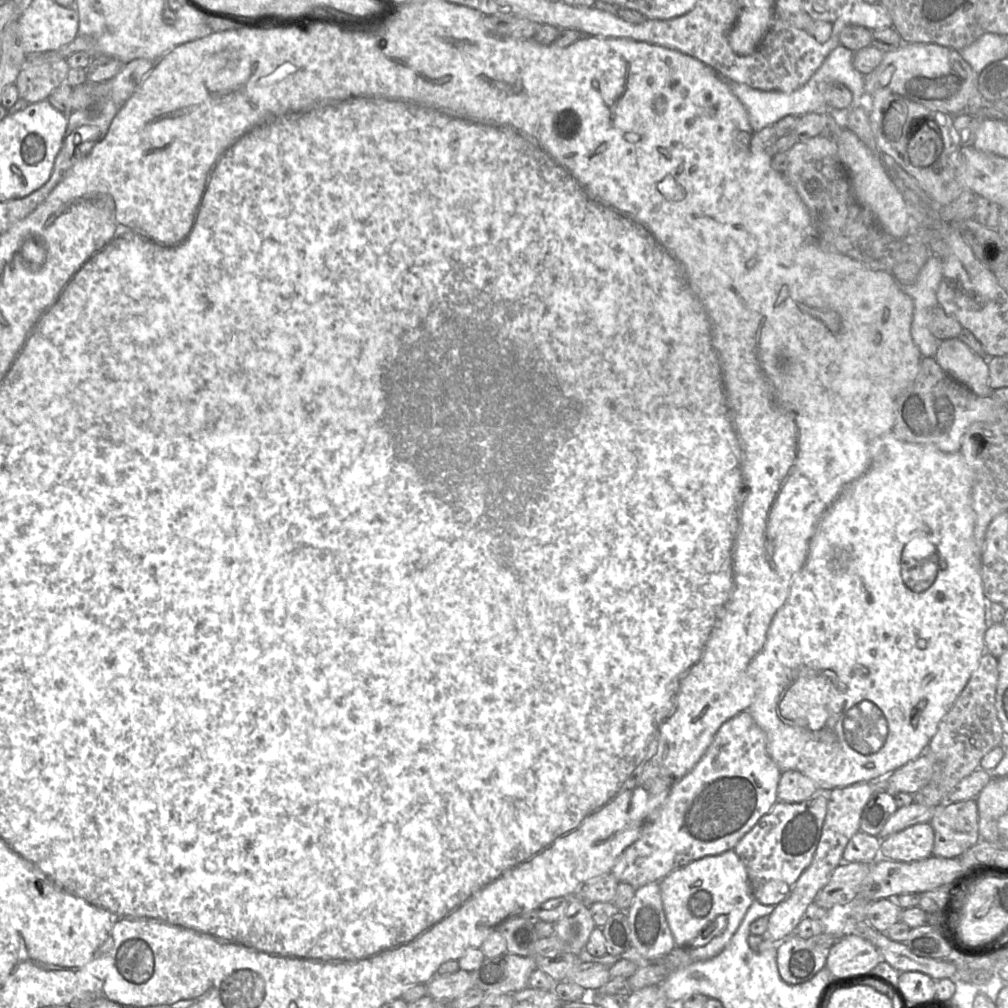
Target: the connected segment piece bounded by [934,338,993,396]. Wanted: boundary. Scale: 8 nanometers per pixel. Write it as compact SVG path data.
M959 338L940 342L934 359L951 378L979 396L991 395L988 357L974 353Z

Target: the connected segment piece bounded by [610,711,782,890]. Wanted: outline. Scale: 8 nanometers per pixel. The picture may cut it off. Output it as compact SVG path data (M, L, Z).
M745 711L729 719L716 732L712 742L705 751L698 763L683 777L678 779L670 788L670 792L663 804L656 810L655 815L643 827L638 839L633 842L617 859L611 869L611 874L619 883L628 883L636 890L641 886L654 881L660 881L673 870L688 864L696 859L709 855L717 855L735 848L739 840L749 832L758 820L767 814L778 801L777 788L781 778L782 771L775 764L767 752L766 736L763 730L757 725L751 715Z

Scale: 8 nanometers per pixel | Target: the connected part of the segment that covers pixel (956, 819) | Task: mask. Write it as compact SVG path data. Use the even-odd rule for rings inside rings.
M975 799L936 806L929 823L934 830L932 855L936 857L958 857L980 840Z

